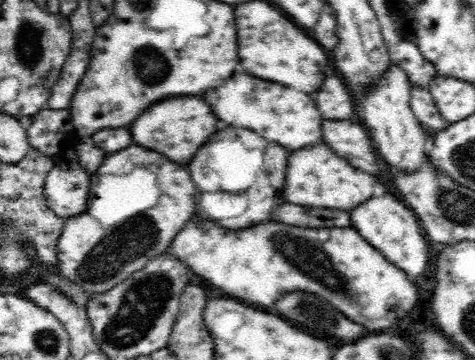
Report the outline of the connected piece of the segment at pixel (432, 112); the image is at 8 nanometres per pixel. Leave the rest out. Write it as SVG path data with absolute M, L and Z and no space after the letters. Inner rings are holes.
M410 82L410 107L419 123L430 133L443 130L447 121L441 117L437 105L428 89Z

